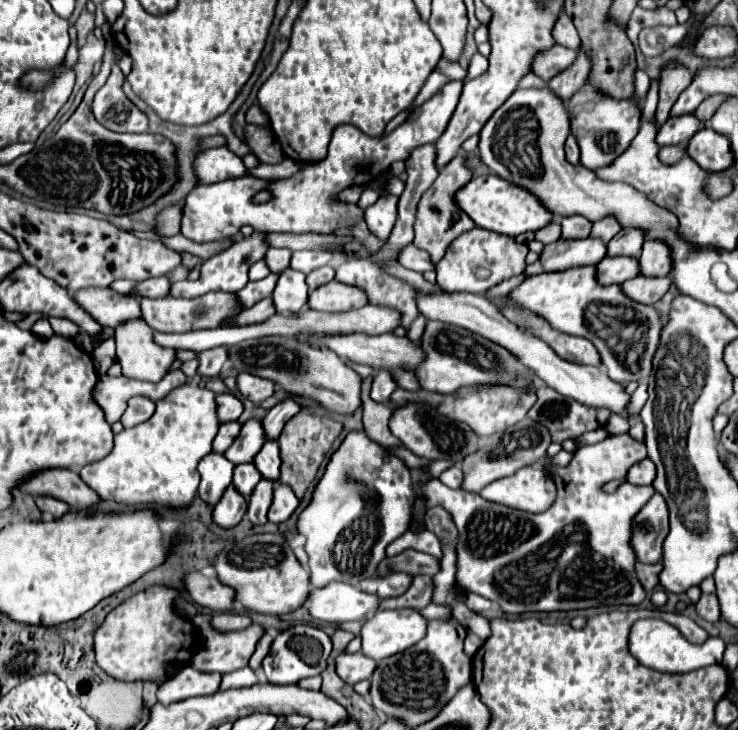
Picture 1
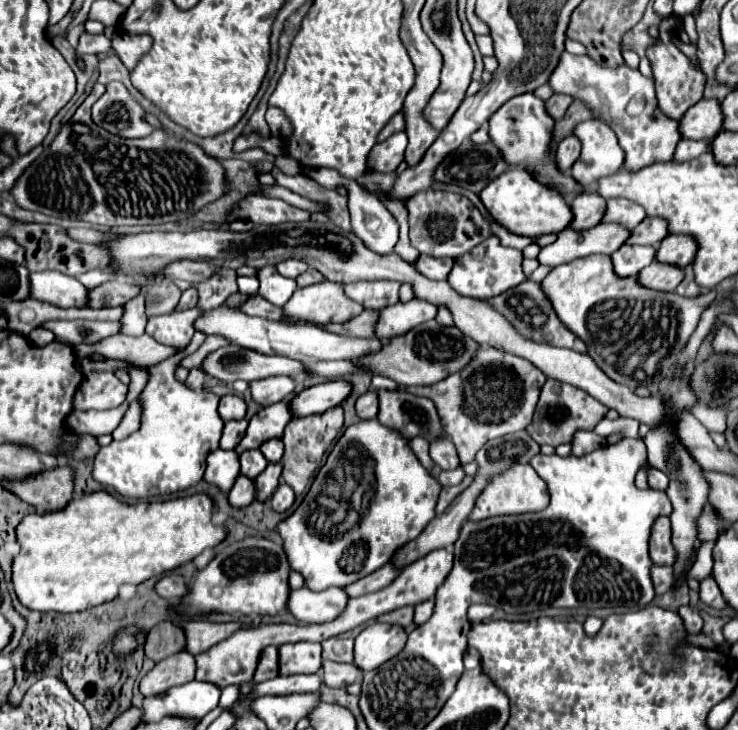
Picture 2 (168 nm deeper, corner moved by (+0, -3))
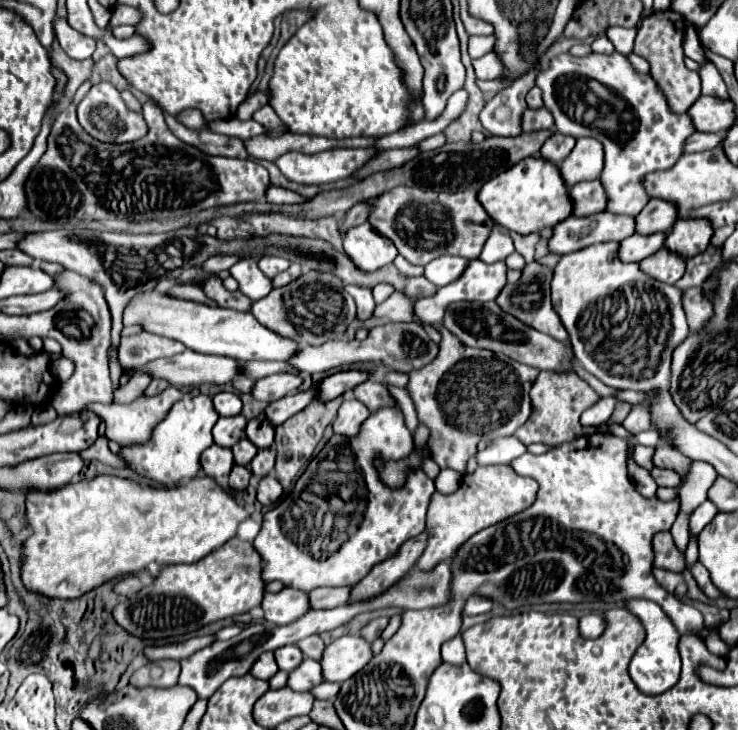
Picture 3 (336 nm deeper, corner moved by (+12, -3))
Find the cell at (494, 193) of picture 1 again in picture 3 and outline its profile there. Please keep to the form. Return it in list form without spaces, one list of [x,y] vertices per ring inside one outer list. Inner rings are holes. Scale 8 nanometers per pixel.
[[[526,158],[520,164],[500,172],[478,192],[478,202],[498,226],[518,234],[554,228],[572,214],[572,200],[560,178],[560,172],[544,158]]]

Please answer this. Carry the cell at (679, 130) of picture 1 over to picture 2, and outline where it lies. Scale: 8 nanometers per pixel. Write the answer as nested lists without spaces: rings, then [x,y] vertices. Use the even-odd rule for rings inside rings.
[[[702,98],[682,116],[680,130],[684,132],[684,138],[690,140],[712,140],[722,130],[722,124],[722,102],[714,98]]]

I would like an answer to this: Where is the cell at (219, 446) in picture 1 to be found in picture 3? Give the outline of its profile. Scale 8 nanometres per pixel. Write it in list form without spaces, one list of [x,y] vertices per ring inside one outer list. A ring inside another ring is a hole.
[[[242,414],[232,416],[232,418],[218,418],[214,426],[214,442],[222,448],[232,448],[238,440],[246,438],[246,418]]]

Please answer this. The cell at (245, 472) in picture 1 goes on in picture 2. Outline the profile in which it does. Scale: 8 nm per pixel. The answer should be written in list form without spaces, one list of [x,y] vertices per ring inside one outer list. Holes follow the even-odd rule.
[[[246,450],[240,454],[240,464],[242,464],[242,474],[246,474],[248,478],[256,478],[264,468],[266,468],[266,460],[262,456],[260,450]]]

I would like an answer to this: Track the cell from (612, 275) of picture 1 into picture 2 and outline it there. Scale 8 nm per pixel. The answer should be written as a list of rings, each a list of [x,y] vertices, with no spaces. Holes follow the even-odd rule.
[[[624,244],[624,248],[620,248],[612,254],[614,272],[618,276],[634,276],[642,268],[646,268],[650,262],[654,262],[654,258],[656,258],[656,248],[654,246]]]

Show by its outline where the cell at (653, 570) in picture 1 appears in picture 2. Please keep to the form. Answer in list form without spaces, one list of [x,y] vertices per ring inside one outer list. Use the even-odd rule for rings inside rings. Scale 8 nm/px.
[[[654,566],[652,568],[652,582],[656,588],[656,594],[664,594],[674,584],[674,568],[672,566]]]

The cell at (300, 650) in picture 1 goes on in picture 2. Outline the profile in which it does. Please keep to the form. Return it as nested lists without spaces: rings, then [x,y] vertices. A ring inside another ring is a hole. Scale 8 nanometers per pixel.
[[[296,642],[280,646],[280,674],[312,674],[322,664],[320,644]]]

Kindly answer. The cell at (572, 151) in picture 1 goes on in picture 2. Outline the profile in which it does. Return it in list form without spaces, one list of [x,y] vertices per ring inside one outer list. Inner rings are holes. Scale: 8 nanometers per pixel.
[[[568,136],[568,140],[562,140],[558,146],[556,146],[556,166],[562,174],[566,174],[572,164],[578,160],[580,156],[580,140],[576,136]]]

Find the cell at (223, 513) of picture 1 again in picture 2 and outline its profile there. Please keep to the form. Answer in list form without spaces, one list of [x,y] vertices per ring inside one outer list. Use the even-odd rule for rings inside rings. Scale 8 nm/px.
[[[240,474],[236,478],[232,490],[230,490],[230,504],[234,508],[244,508],[244,506],[252,504],[254,498],[256,498],[256,486],[254,486],[254,482]]]

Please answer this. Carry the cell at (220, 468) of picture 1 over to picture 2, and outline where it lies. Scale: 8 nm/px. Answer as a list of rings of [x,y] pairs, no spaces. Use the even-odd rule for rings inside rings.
[[[214,450],[208,454],[208,466],[206,466],[206,474],[204,480],[222,488],[222,490],[230,490],[236,476],[240,474],[240,462],[238,462],[238,454],[234,450]]]

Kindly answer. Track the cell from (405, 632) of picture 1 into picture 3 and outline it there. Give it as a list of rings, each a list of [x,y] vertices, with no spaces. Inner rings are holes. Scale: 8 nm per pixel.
[[[346,634],[326,646],[320,660],[324,680],[342,684],[372,660],[372,644],[362,636]]]

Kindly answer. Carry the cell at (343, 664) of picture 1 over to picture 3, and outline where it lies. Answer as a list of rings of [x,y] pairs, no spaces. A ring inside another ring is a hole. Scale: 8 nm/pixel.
[[[306,658],[296,670],[290,672],[288,686],[296,692],[308,692],[322,682],[324,682],[324,674],[320,670],[320,662],[312,660],[312,658]]]

